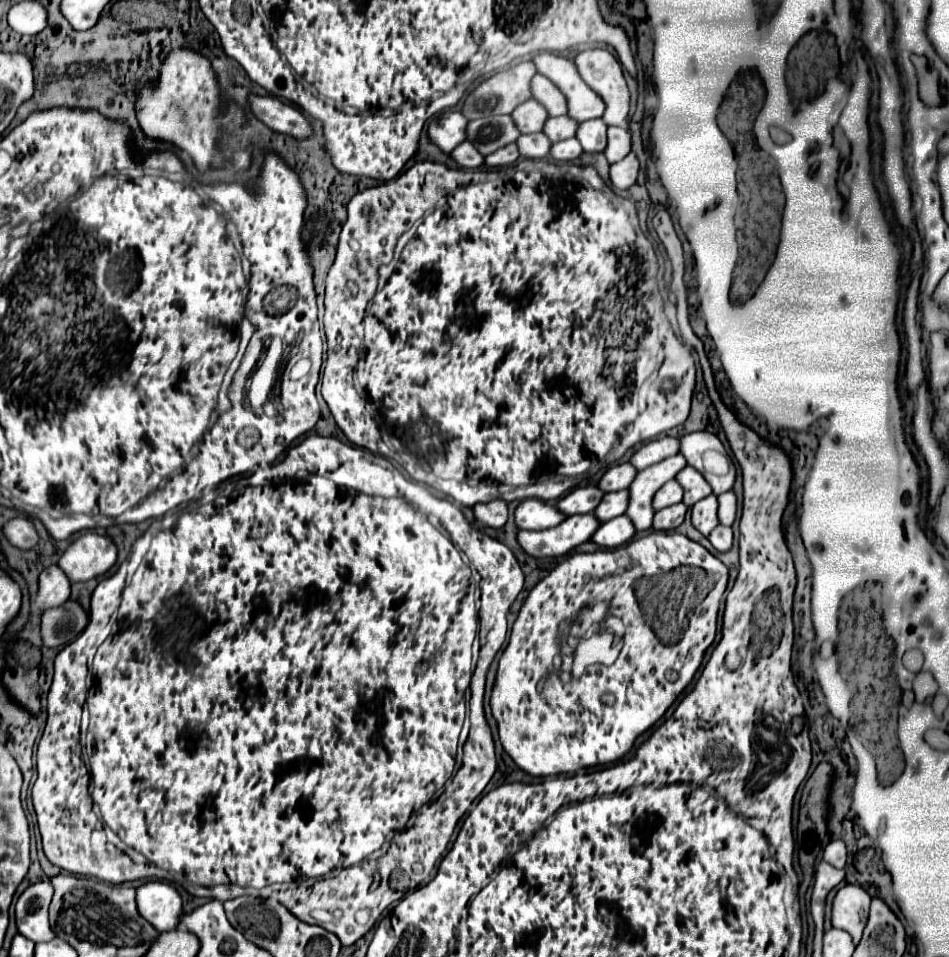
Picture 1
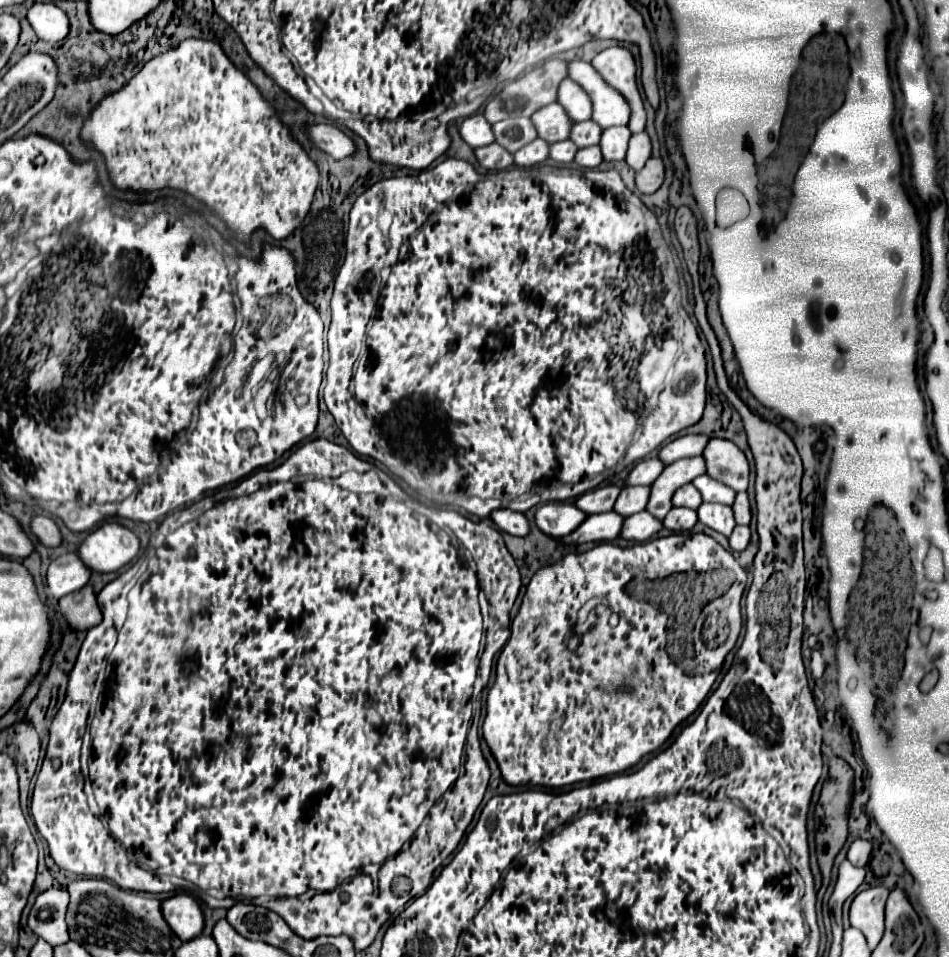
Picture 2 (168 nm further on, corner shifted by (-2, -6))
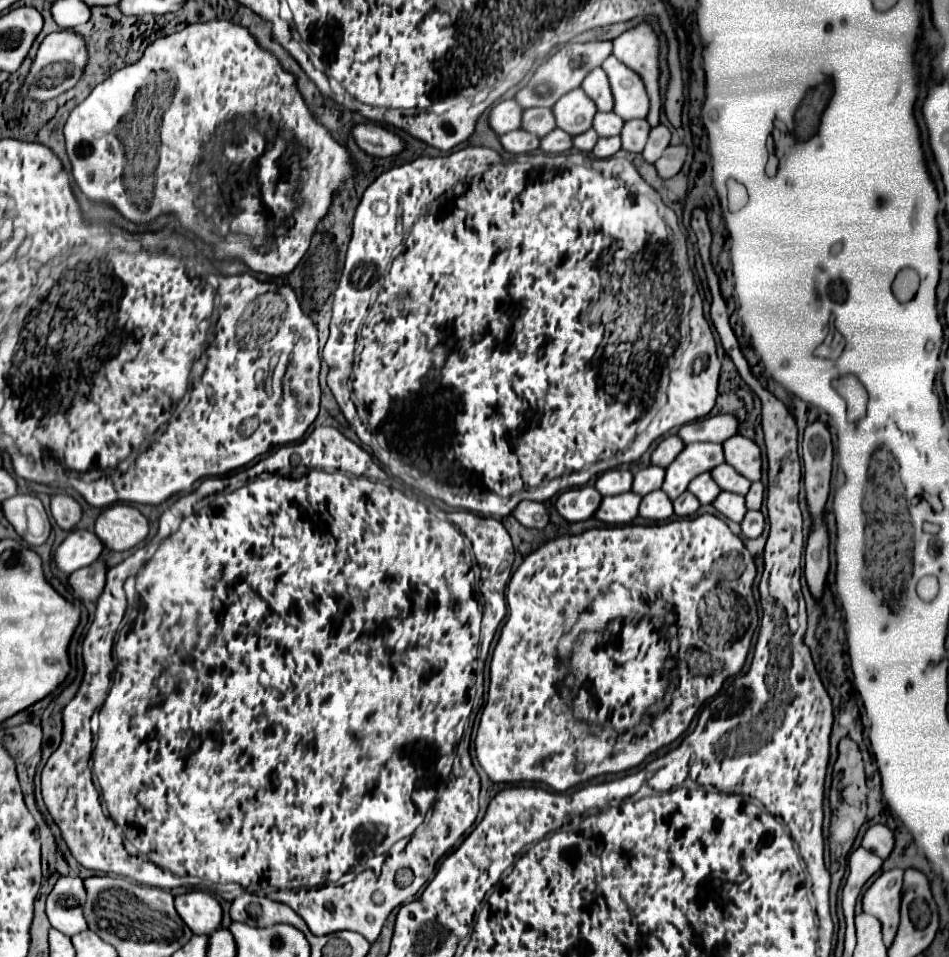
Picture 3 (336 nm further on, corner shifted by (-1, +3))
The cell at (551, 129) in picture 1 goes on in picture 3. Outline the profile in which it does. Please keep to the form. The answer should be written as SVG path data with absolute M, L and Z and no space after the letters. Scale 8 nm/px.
M598 113L594 117L594 129L600 137L620 135L622 123L624 123L624 119L618 119L618 115L614 115L614 113Z

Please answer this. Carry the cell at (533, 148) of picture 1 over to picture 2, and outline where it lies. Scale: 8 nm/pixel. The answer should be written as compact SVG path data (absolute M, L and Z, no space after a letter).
M571 140L549 144L549 158L559 164L569 164L577 152L577 146Z

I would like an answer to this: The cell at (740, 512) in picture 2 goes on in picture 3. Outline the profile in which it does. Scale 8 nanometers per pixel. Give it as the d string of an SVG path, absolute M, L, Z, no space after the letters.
M758 481L750 487L748 495L746 495L746 503L748 503L748 509L760 509L762 507L762 499L764 499L764 485Z

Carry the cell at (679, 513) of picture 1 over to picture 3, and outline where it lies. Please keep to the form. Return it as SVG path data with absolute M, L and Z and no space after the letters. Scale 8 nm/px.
M684 491L676 501L674 501L674 513L678 517L690 517L698 511L700 507L700 501L690 493L690 491Z

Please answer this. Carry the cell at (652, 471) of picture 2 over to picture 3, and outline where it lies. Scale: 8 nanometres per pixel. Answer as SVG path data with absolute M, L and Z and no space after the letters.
M670 435L652 453L652 463L660 465L660 467L668 467L682 449L684 449L684 443L678 439L678 435Z

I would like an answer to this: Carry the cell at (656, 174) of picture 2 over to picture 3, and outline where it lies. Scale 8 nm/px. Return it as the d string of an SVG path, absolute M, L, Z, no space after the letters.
M686 145L668 147L664 151L664 155L654 163L656 169L658 169L658 175L664 177L664 179L670 179L670 177L678 175L682 165L684 165L684 161L686 161L686 155L688 155L688 147Z

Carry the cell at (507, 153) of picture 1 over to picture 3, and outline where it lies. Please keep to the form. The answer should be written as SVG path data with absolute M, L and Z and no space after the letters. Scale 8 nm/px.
M554 129L542 139L540 149L546 153L566 153L572 149L572 137L562 129Z

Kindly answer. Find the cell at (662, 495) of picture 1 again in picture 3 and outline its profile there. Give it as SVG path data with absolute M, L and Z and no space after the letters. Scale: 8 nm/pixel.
M702 473L702 475L694 477L688 489L698 497L698 501L700 501L702 505L710 505L710 503L720 495L720 491L722 491L722 489L714 483L714 479L712 479L710 473Z

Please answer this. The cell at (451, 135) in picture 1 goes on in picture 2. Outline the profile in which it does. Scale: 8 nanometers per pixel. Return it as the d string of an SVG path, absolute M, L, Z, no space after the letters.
M473 114L473 116L465 118L459 124L459 136L471 148L487 146L487 144L491 144L495 140L493 132L491 132L491 124L483 118L483 114Z

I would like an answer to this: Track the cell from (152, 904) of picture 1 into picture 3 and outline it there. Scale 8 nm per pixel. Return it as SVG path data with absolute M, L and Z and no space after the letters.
M190 891L176 897L176 911L184 923L198 935L210 935L222 923L222 907L218 899L204 891Z

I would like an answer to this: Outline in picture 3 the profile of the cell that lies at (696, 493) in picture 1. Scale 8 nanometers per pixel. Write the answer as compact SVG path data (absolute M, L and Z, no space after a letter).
M722 463L720 467L714 467L712 471L714 481L724 489L724 491L732 491L738 495L746 495L750 489L750 481L746 477L742 477L734 467L730 467L728 463Z

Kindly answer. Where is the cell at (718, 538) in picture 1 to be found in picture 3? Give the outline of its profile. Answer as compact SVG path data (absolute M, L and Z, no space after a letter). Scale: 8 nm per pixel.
M748 511L740 525L742 525L742 533L746 537L750 537L750 539L760 537L762 531L764 531L764 515L762 515L762 511Z

